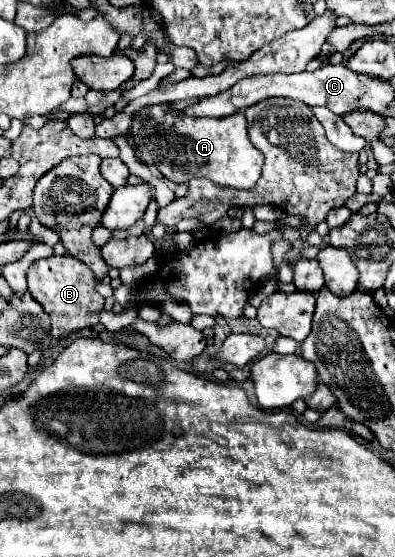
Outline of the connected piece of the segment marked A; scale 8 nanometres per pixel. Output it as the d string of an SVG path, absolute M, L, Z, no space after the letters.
M153 105L135 115L129 135L137 145L137 157L147 165L155 165L161 177L173 183L205 177L219 187L249 191L261 177L263 153L253 147L241 111L221 119L197 119L181 111L169 111L163 105Z

